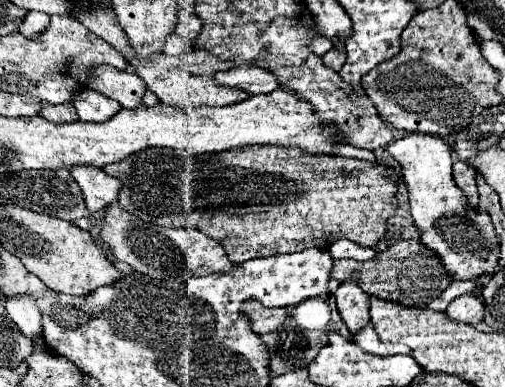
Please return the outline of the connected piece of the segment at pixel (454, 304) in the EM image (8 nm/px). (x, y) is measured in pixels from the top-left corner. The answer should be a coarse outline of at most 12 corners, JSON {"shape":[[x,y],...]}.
{"shape":[[473,295],[449,303],[445,315],[457,323],[477,325],[483,303]]}

